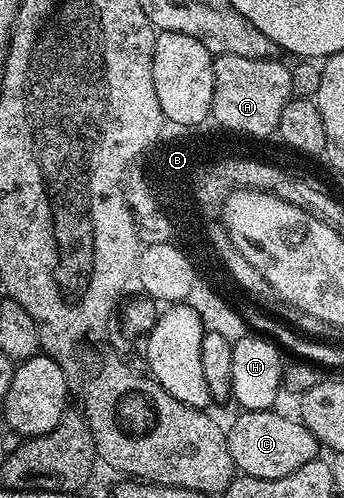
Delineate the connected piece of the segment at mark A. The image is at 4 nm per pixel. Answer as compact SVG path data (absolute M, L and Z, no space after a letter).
M227 54L226 56L216 57L213 61L213 69L215 70L215 90L213 91L213 105L217 109L217 116L220 120L225 121L224 131L229 134L232 132L242 132L245 136L273 136L279 126L279 114L283 114L283 106L287 106L287 102L293 96L293 83L291 82L291 74L289 73L290 65L280 64L277 58L264 60L263 58L239 58L239 54Z

